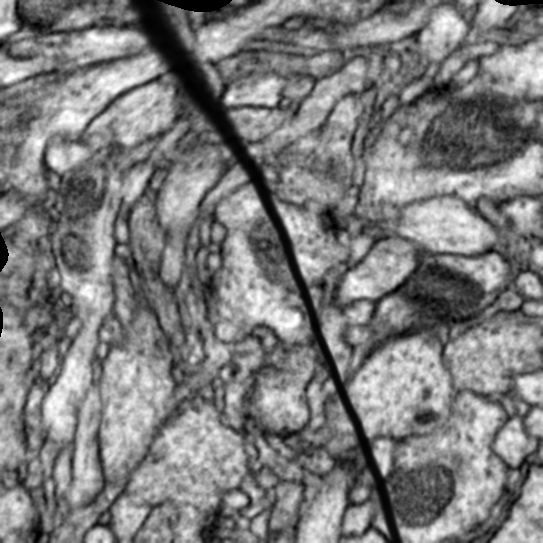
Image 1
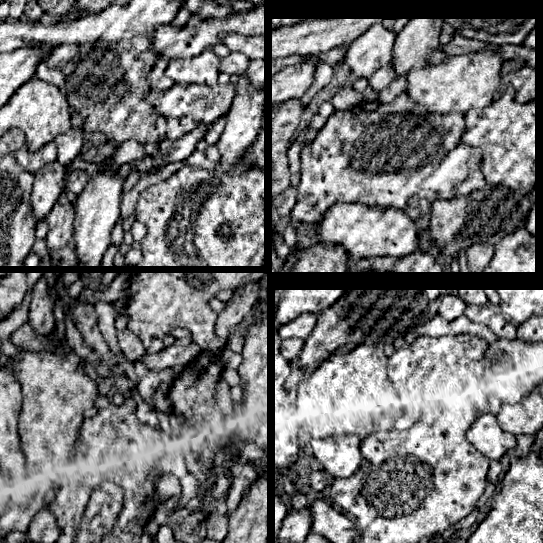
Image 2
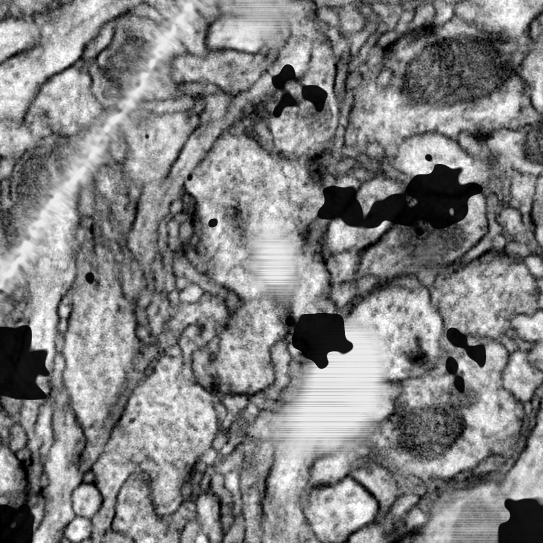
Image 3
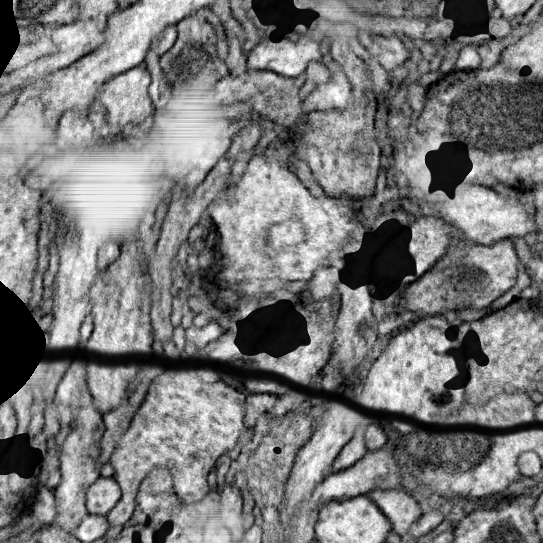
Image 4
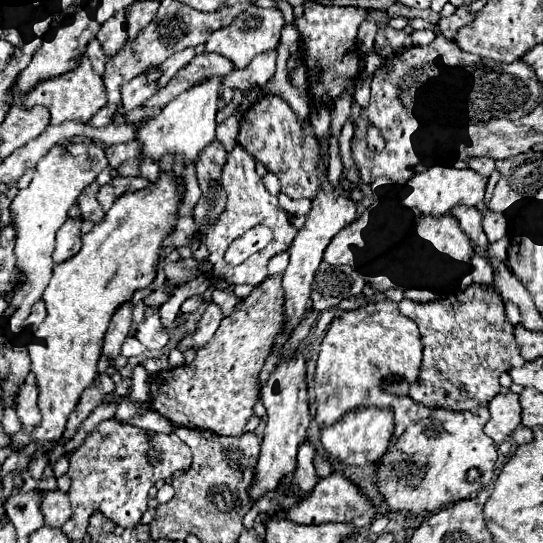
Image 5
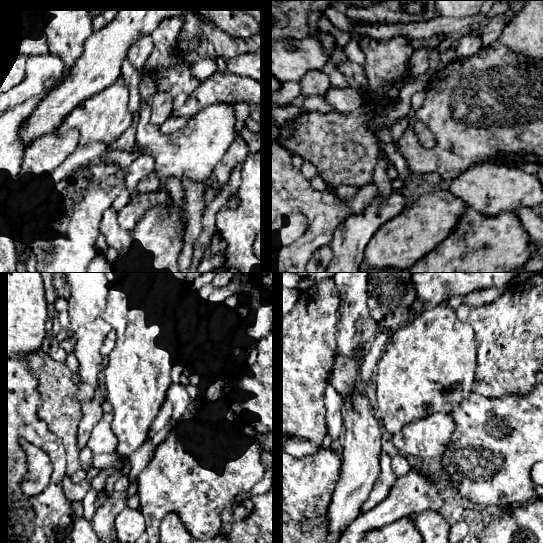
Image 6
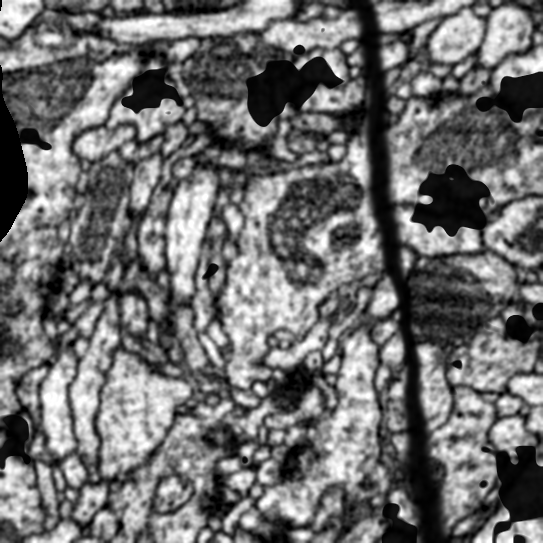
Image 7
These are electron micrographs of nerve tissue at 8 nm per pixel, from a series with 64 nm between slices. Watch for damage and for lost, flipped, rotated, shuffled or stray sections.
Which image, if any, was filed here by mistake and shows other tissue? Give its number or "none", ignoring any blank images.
none

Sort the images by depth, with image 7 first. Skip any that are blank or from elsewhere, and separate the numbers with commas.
7, 2, 1, 3, 4, 6, 5

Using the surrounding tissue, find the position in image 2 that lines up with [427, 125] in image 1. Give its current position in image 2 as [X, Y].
[361, 130]

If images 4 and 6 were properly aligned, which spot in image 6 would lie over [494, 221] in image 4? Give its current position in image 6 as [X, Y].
[500, 193]

